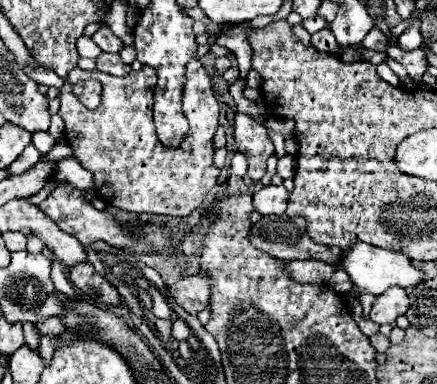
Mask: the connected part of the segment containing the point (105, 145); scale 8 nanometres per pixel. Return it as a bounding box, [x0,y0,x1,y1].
[58,59,220,215]

